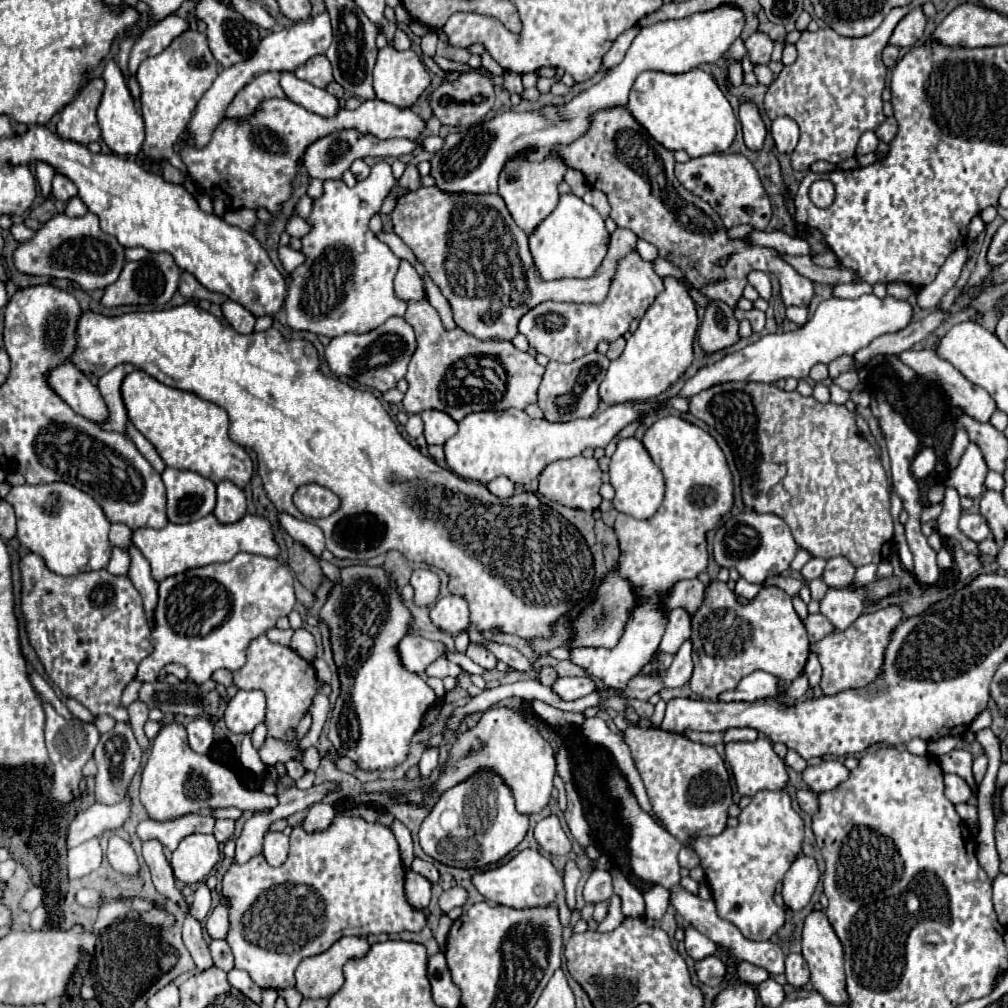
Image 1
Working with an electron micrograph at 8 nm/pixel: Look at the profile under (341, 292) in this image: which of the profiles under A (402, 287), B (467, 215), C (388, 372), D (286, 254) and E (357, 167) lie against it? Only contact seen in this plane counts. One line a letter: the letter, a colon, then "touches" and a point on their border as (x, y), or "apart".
A: touches (393, 285)
B: touches (414, 190)
C: touches (368, 330)
D: touches (300, 264)
E: touches (366, 176)

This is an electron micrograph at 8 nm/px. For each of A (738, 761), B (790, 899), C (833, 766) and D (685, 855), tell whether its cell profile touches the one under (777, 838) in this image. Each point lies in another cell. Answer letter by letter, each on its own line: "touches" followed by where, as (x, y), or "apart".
A: touches (767, 790)
B: touches (790, 866)
C: apart
D: touches (696, 853)

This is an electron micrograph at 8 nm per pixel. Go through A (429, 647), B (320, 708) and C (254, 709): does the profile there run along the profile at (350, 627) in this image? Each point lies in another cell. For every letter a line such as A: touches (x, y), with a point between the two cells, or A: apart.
A: touches (401, 658)
B: touches (329, 714)
C: apart

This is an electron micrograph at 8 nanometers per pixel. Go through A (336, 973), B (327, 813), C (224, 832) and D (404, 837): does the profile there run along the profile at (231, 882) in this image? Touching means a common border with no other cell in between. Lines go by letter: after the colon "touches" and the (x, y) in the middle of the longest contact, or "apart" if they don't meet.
A: touches (316, 954)
B: touches (319, 829)
C: apart
D: touches (399, 850)

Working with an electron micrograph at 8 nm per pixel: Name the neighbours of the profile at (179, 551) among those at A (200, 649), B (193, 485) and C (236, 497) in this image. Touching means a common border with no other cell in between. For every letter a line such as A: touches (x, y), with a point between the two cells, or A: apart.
A: touches (218, 562)
B: touches (190, 520)
C: touches (227, 523)

